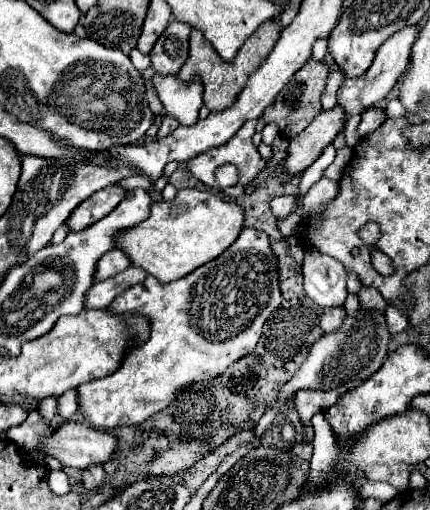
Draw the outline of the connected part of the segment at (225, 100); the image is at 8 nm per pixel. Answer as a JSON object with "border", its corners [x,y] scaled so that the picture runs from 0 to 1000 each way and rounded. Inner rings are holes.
{"border":[[[630,37],[630,45],[612,45],[612,53],[602,53],[602,61],[593,61],[593,69],[584,69],[584,76],[574,76],[574,84],[565,84],[565,92],[556,96],[556,108],[547,108],[542,120],[519,120],[509,112],[509,104],[491,92],[491,84],[481,84],[472,65],[463,57],[449,57],[444,76],[440,76],[440,112],[426,124],[426,131],[416,135],[416,151],[426,159],[444,159],[449,147],[463,147],[472,155],[472,171],[477,171],[477,210],[495,222],[519,218],[542,206],[556,178],[570,171],[579,147],[588,139],[598,139],[607,131],[607,124],[621,116],[630,92],[649,76],[649,65],[653,65],[653,37]]]}

